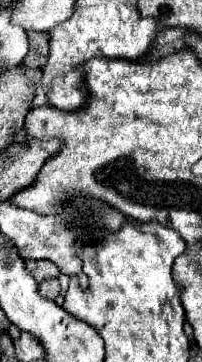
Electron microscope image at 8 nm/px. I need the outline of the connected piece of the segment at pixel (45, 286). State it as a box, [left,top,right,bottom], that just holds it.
[39,278,59,300]

